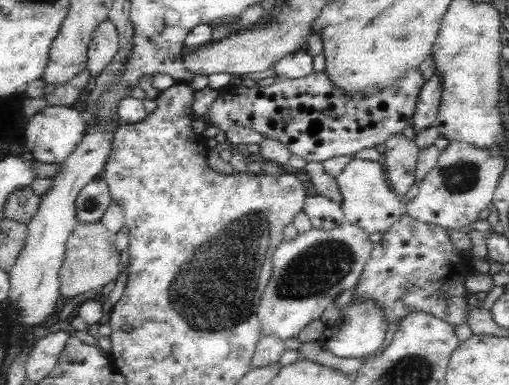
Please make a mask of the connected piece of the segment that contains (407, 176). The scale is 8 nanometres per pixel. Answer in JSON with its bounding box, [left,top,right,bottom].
[382,134,420,200]

